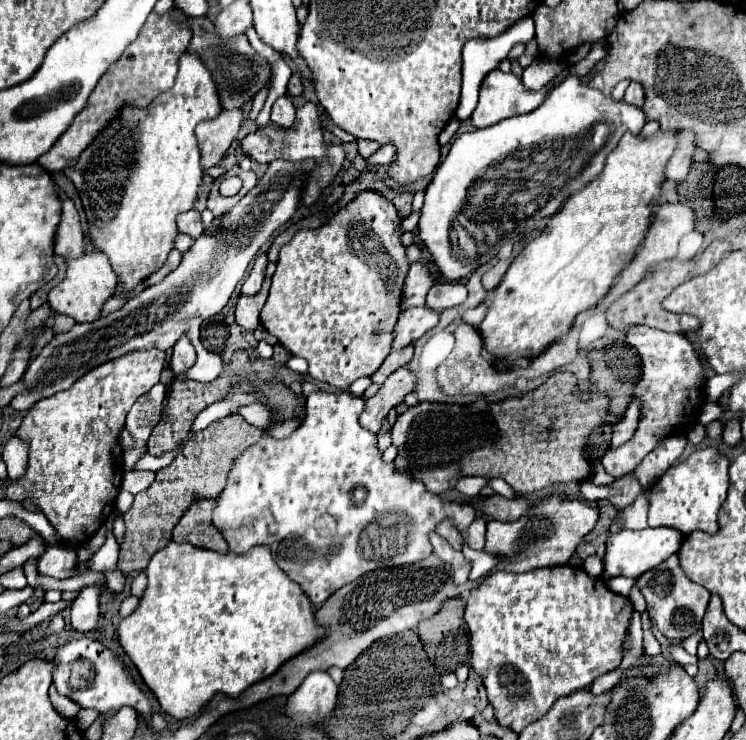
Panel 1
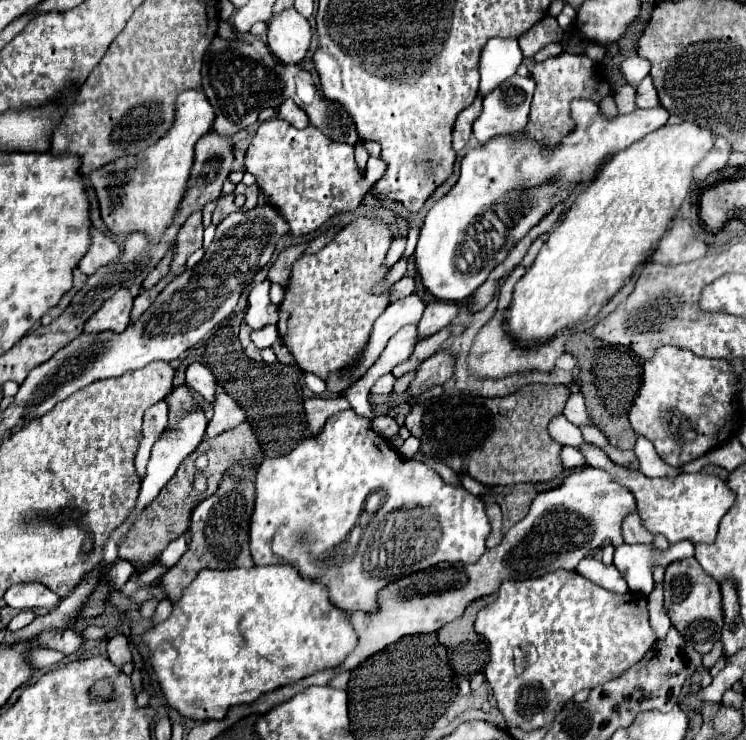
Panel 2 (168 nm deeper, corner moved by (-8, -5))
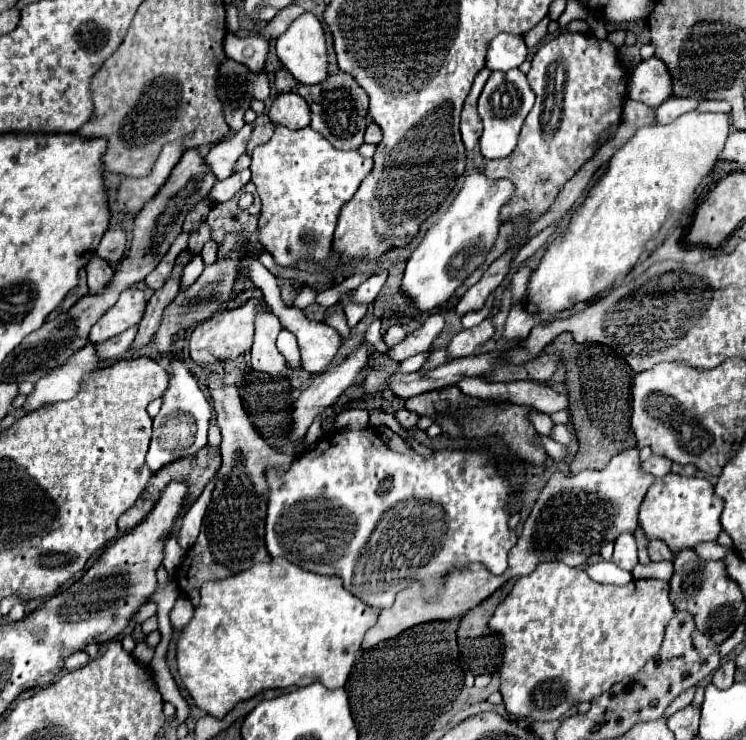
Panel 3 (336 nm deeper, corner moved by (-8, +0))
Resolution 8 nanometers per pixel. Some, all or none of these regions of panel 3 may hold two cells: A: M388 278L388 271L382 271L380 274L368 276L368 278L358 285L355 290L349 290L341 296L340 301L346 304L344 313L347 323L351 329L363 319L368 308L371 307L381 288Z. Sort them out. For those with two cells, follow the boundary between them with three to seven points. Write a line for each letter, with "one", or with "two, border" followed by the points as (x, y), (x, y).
A: two, border (353, 291), (350, 298), (353, 301), (370, 305)

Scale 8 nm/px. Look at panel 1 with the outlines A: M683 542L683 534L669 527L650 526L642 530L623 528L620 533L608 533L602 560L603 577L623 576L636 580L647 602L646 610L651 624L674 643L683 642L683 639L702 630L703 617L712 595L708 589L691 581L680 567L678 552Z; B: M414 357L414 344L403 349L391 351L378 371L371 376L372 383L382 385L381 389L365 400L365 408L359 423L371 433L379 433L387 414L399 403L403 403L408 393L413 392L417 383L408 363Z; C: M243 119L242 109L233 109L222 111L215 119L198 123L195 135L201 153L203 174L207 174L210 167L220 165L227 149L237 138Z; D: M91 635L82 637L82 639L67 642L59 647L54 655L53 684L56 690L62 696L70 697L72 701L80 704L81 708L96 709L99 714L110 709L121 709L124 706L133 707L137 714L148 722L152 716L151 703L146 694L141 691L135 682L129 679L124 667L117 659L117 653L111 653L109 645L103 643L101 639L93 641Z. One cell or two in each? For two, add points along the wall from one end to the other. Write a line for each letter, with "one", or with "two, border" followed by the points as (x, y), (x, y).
A: two, border (677, 554), (673, 554), (658, 565), (645, 571), (636, 580)
B: two, border (407, 365), (405, 364), (395, 370), (382, 384)
C: one
D: one

